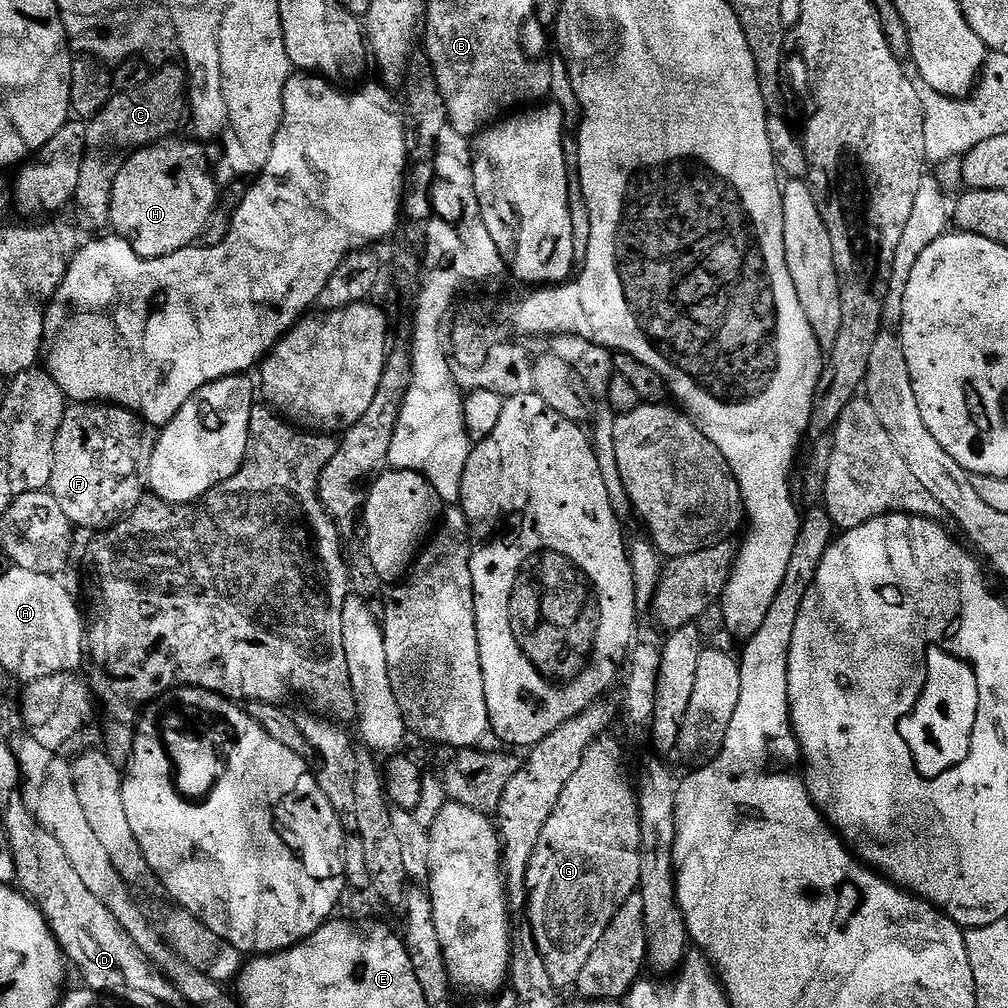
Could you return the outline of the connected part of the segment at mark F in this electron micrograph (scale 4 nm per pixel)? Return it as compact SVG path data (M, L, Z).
M76 402L65 407L62 426L54 442L54 470L50 491L54 498L58 498L58 506L62 506L62 511L66 513L66 518L70 518L73 526L91 530L111 528L140 503L146 492L148 467L157 435L157 425L143 420L129 408L107 402Z

